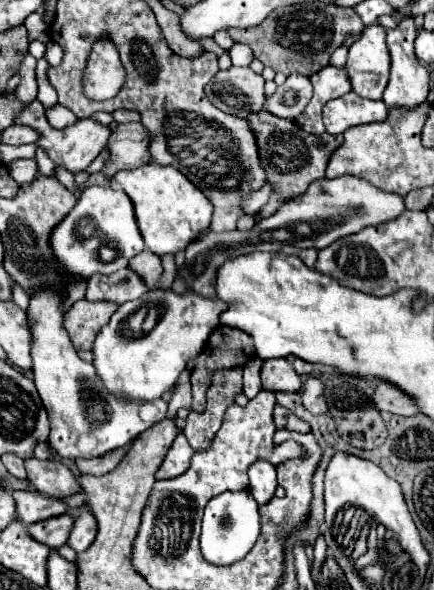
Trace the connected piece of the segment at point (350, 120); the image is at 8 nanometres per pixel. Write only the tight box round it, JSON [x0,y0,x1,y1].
[324,91,388,135]

